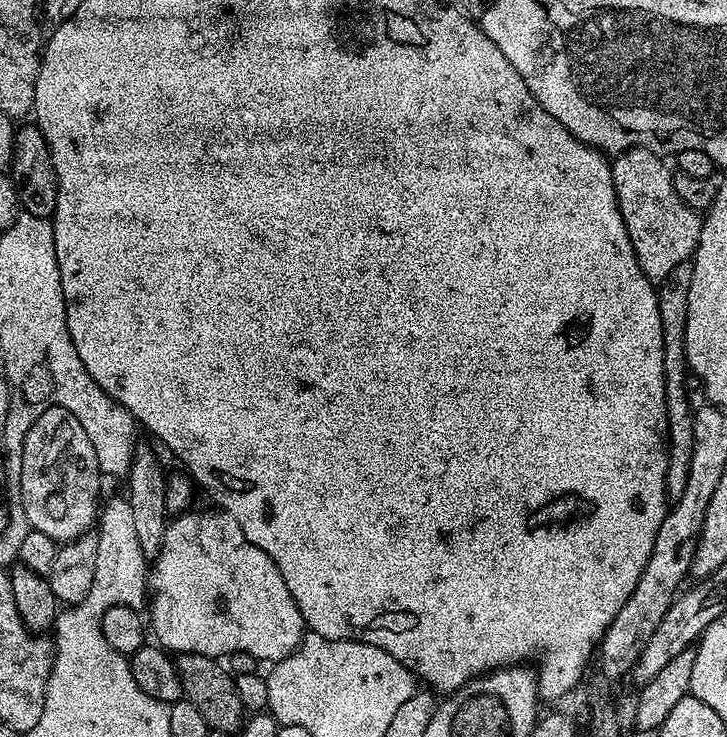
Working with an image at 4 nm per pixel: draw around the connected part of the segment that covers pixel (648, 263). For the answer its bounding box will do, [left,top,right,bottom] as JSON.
[611,148,702,282]

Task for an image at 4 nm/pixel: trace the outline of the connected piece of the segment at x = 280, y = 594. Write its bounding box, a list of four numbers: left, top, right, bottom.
[146,510,306,662]

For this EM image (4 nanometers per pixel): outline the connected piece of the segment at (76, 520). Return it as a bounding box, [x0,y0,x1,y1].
[22,408,102,542]

